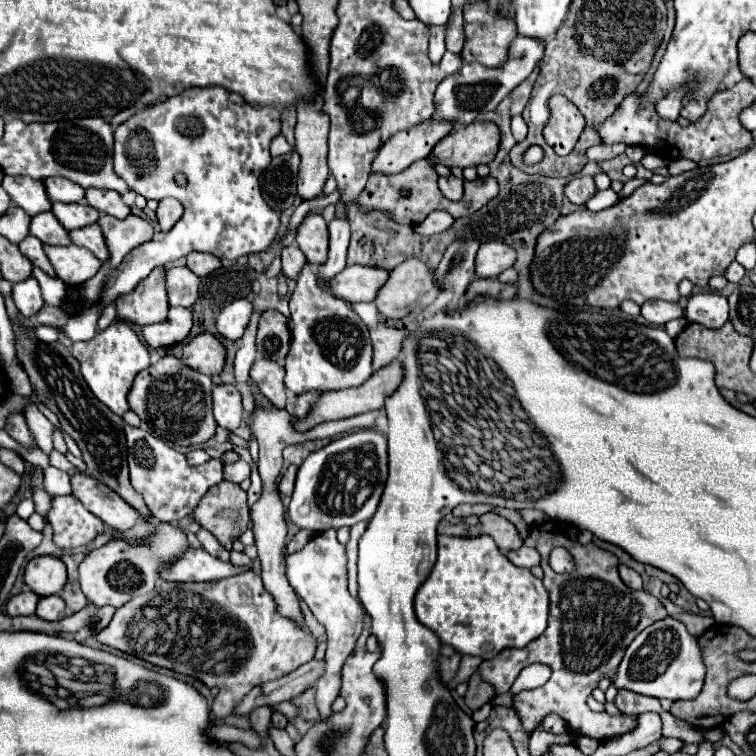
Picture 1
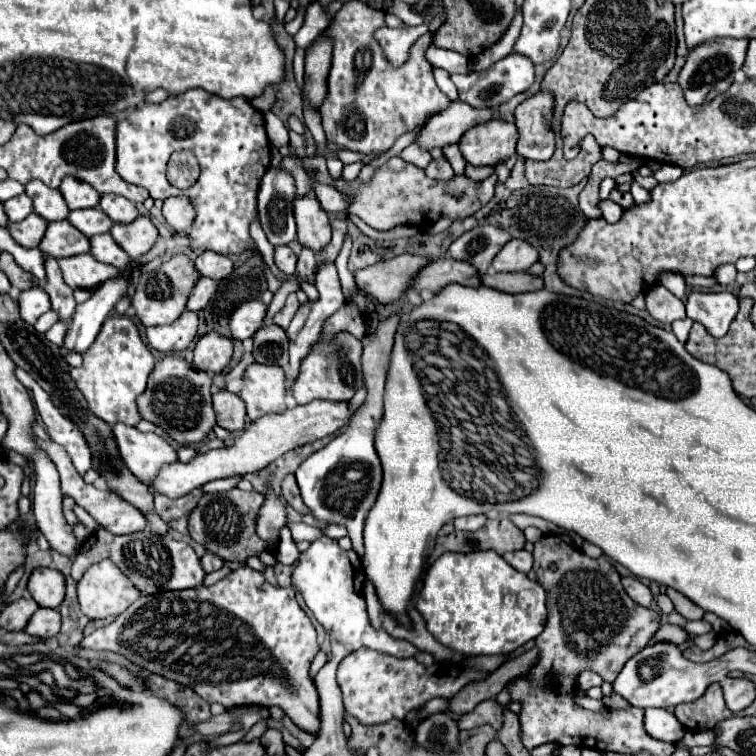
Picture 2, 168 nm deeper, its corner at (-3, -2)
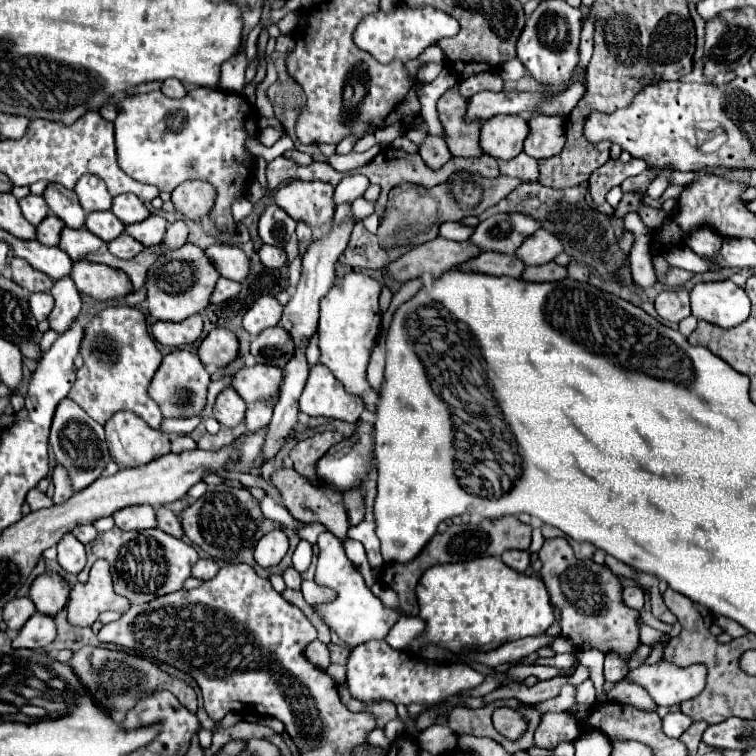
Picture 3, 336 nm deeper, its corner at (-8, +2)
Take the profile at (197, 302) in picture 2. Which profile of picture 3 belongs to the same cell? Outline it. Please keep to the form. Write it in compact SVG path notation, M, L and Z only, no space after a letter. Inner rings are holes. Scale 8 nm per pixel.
M218 278L210 302L212 302L212 304L220 304L220 302L224 302L224 300L234 298L238 292L240 292L240 284L238 284L238 282L228 280L228 278Z

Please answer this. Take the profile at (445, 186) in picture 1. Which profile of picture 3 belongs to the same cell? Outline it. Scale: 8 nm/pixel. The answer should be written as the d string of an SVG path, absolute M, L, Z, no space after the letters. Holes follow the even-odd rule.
M428 136L424 144L420 144L420 156L426 162L426 166L430 166L432 170L442 168L450 158L450 150L446 146L446 140L438 138L438 136Z

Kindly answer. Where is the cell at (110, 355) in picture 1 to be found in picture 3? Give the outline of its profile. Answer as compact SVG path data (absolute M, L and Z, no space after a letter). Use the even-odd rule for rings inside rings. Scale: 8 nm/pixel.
M110 306L94 316L86 324L86 338L82 340L80 354L84 358L84 366L78 370L68 392L70 400L84 408L98 424L106 424L106 420L120 410L130 410L148 422L148 426L160 428L162 412L146 390L162 362L162 354L150 338L146 318L138 308Z

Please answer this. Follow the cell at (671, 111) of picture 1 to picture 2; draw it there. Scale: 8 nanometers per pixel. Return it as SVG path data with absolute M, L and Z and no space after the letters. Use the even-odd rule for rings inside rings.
M719 38L717 42L703 42L701 46L697 46L697 50L689 50L689 56L687 56L687 62L679 74L679 84L681 88L685 90L685 98L691 106L695 104L701 104L705 102L705 96L715 88L715 84L719 80L725 80L725 82L733 82L733 76L735 72L743 66L745 62L745 52L747 52L747 44L749 40L747 38Z

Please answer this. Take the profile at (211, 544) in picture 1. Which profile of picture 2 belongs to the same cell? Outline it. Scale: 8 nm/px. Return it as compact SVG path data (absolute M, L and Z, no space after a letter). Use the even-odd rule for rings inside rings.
M207 552L207 554L201 558L201 566L203 566L203 570L209 574L209 572L213 572L213 570L219 570L219 568L223 566L223 560L221 560L219 556L215 556L213 552Z

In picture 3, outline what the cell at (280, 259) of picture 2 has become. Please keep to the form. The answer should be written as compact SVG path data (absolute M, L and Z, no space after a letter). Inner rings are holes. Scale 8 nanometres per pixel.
M264 244L260 248L260 260L268 268L280 268L280 266L284 266L288 262L288 256L286 256L286 250L284 248L276 248L276 246Z

